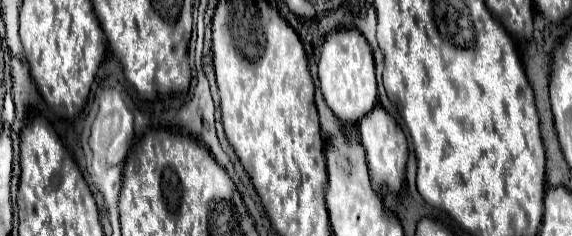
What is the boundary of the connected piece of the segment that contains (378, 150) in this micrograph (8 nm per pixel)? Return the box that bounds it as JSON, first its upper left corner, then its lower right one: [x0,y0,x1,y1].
[357,105,407,193]

